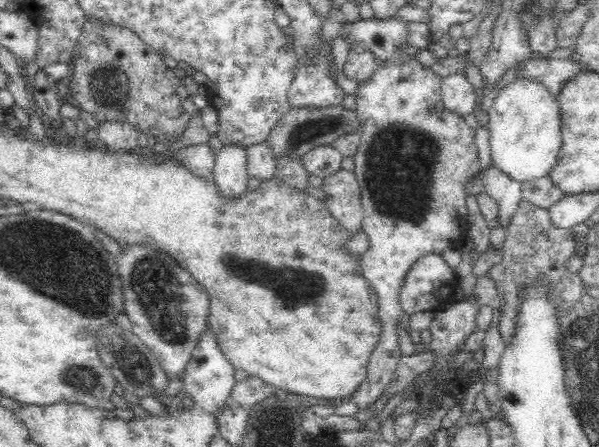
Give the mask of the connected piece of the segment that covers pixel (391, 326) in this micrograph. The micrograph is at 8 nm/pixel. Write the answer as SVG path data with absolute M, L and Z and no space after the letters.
M375 17L356 22L346 21L340 25L340 37L349 45L357 43L375 55L375 67L368 81L359 84L356 95L355 112L359 125L357 133L360 144L353 160L353 170L361 191L361 204L364 208L362 231L368 239L368 249L357 257L359 273L369 281L378 296L380 319L383 325L382 340L369 359L366 380L355 391L352 402L358 411L368 411L374 401L379 401L383 391L388 388L398 359L402 356L398 341L398 321L403 314L399 302L399 291L404 274L420 256L430 252L442 253L449 247L458 247L466 240L460 229L467 217L467 194L464 185L480 171L480 160L475 144L475 131L465 122L464 117L456 116L444 109L441 98L443 78L427 69L416 60L415 55L406 54L402 48L407 45L408 22L399 17L376 19Z

